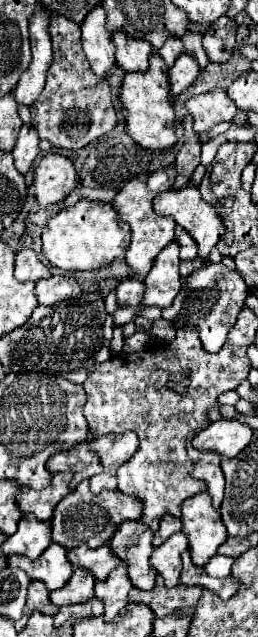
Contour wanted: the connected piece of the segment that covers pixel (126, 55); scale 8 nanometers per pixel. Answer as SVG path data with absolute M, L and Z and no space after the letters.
M123 31L113 33L113 43L117 49L117 67L133 73L149 69L149 55L153 47L145 39L131 39Z

